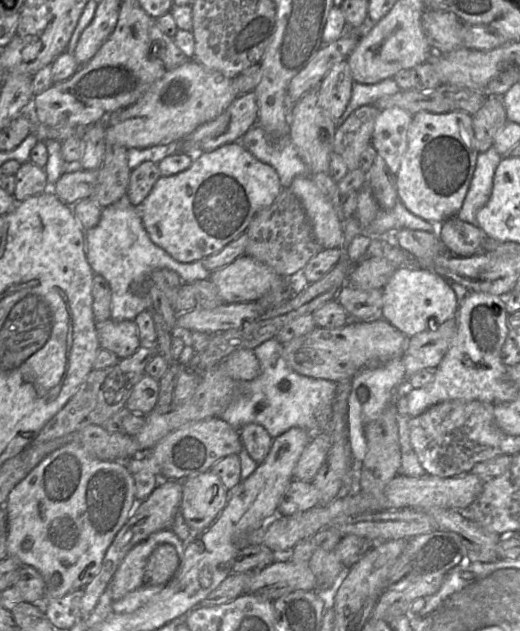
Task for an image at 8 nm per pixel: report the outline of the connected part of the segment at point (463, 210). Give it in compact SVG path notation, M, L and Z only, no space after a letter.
M491 146L486 152L478 154L468 191L455 217L477 226L477 212L486 205L491 197L495 170L501 159L502 156L494 146Z

